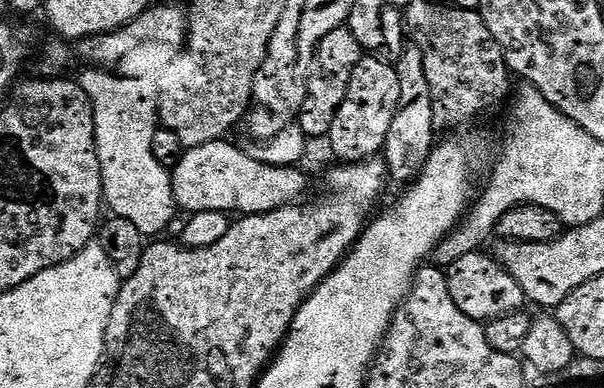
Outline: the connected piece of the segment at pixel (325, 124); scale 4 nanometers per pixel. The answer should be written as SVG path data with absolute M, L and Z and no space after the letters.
M343 25L332 29L314 54L308 93L302 106L302 112L296 120L297 126L302 128L304 134L311 140L325 140L332 129L332 121L336 121L336 113L340 113L340 105L344 105L344 97L348 93L348 85L352 81L352 73L356 65L364 57L360 41L352 37L349 26Z

